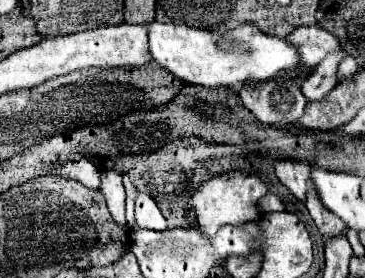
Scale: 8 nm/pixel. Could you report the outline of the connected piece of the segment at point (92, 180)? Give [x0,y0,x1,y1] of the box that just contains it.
[52,158,100,192]

